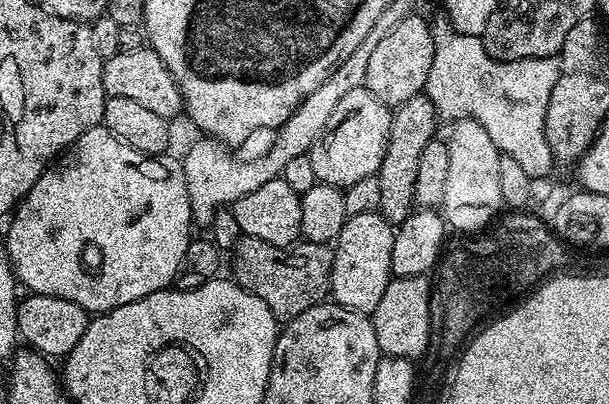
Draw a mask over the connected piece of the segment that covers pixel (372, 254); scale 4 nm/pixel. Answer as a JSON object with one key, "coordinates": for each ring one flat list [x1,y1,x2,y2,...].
{"coordinates":[[378,211,367,212,349,217,347,223,334,242,332,251,332,274,330,275,330,297,335,304,345,305,347,309,356,309,362,314,371,314,374,307,378,307,382,295,386,295,386,287,391,283,392,256,394,255,394,239,396,229,392,222,386,220]]}

